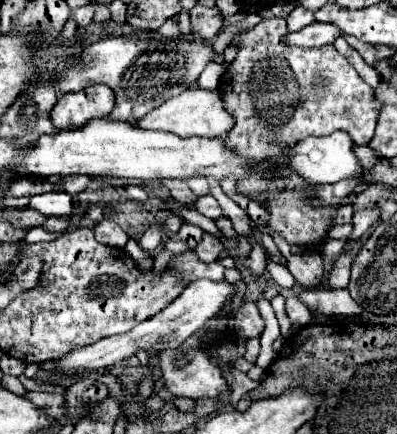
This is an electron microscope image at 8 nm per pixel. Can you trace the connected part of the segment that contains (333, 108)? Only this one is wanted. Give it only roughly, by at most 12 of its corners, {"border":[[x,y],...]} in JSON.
{"border":[[234,35],[224,147],[280,163],[310,135],[368,145],[380,111],[332,45]]}

